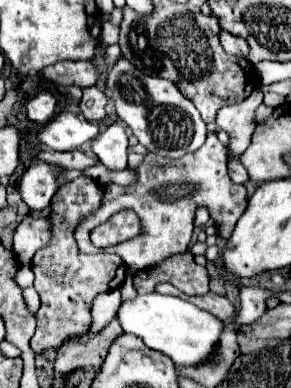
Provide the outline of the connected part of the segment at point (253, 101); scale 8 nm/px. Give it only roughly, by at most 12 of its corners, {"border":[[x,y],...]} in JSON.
{"border":[[256,90],[242,104],[224,106],[216,126],[230,141],[228,174],[234,184],[248,182],[239,157],[256,128],[262,104]]}

